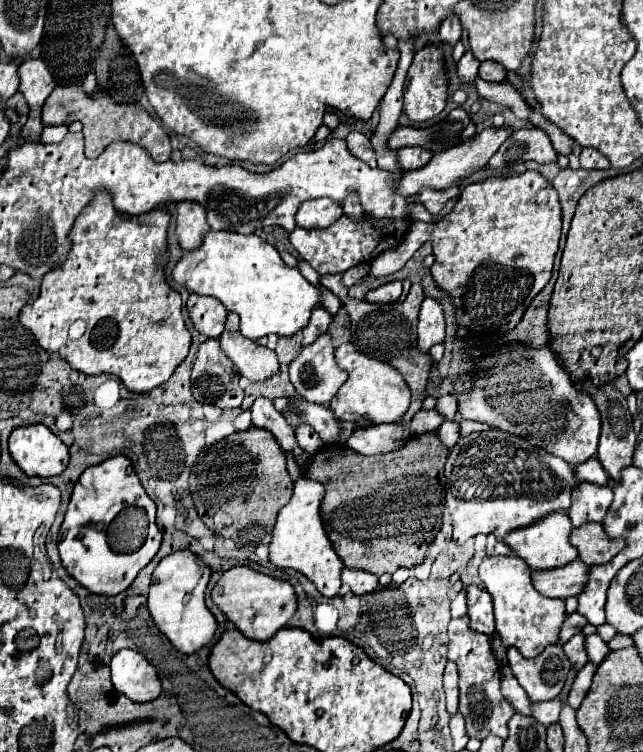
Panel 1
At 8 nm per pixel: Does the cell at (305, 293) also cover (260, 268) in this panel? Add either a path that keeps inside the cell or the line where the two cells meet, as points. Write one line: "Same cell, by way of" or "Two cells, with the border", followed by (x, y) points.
Same cell, by way of (278, 284)

